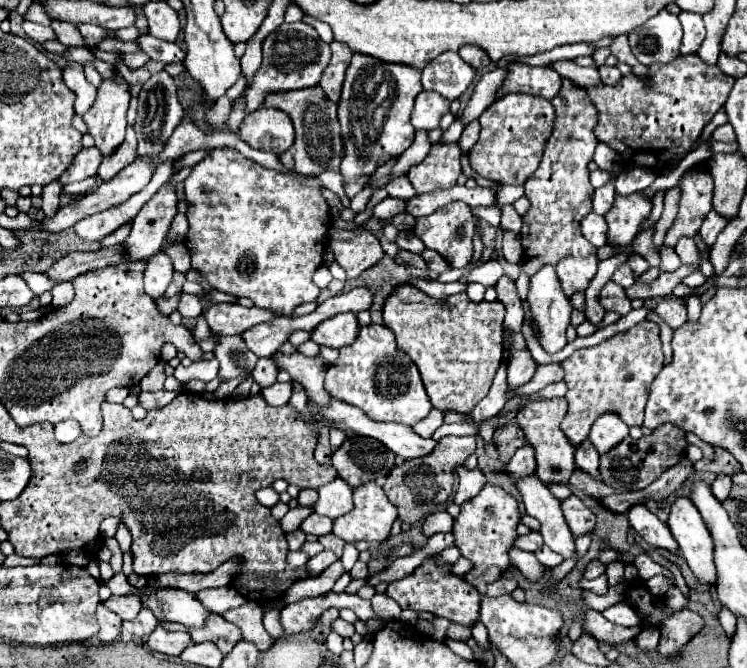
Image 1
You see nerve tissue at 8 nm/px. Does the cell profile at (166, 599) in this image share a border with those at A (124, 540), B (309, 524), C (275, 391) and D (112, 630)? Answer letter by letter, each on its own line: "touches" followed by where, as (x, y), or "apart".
A: apart
B: apart
C: apart
D: apart

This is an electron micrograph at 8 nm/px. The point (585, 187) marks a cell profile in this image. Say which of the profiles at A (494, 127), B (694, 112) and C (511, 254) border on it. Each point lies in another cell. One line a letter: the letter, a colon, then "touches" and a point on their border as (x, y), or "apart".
A: touches (544, 143)
B: touches (596, 114)
C: touches (521, 245)

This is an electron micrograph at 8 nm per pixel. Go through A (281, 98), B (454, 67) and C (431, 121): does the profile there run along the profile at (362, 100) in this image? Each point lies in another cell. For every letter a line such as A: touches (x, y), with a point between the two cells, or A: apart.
A: touches (341, 136)
B: touches (420, 79)
C: touches (412, 109)

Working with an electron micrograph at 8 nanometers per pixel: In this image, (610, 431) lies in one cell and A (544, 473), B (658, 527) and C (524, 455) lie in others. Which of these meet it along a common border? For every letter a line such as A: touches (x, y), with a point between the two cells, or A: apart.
A: apart
B: apart
C: apart

